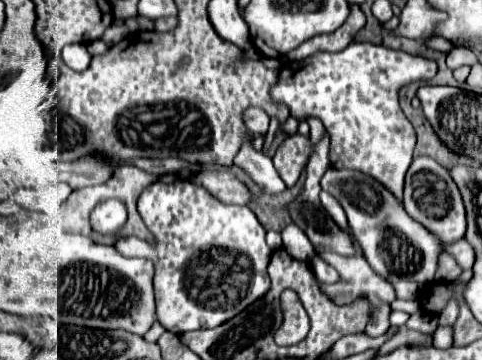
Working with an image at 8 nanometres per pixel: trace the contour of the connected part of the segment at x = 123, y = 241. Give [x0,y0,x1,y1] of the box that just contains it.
[114,180,272,334]

